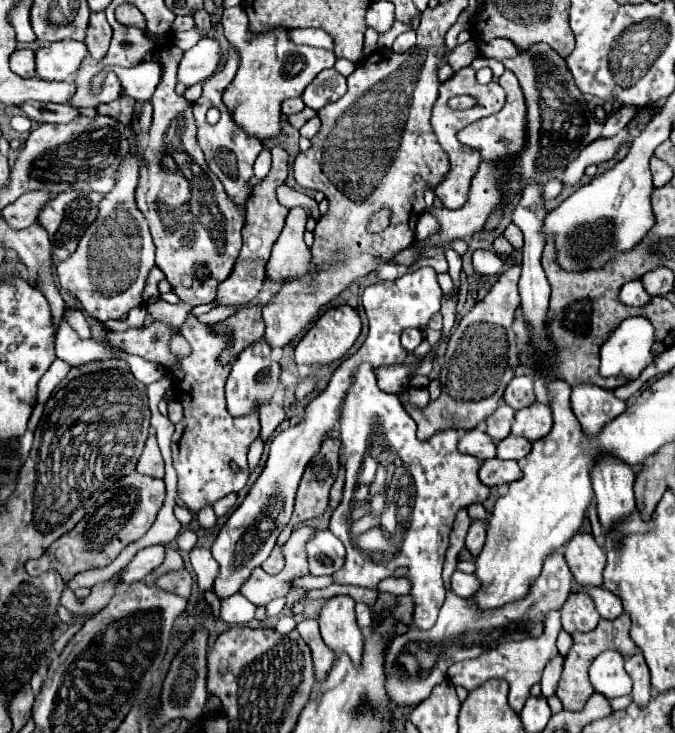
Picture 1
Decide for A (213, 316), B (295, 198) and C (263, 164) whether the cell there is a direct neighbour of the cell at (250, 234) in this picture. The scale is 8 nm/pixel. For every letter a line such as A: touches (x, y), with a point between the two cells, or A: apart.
A: touches (231, 304)
B: touches (278, 198)
C: touches (269, 169)

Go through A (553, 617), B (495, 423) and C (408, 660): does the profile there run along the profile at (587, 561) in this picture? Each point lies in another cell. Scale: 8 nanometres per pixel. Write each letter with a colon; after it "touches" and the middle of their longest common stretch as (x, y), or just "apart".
A: apart
B: apart
C: touches (568, 566)

